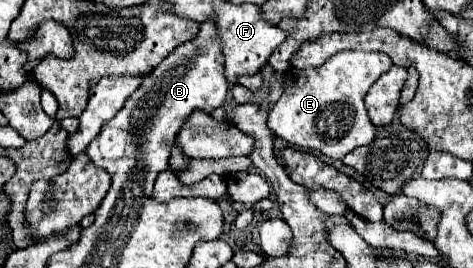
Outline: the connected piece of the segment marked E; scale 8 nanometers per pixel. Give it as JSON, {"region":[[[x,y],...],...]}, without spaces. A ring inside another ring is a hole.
{"region":[[[336,52],[318,68],[290,68],[284,74],[282,96],[268,114],[268,128],[282,140],[318,150],[332,160],[344,158],[358,146],[374,140],[374,124],[368,118],[364,98],[370,86],[392,66],[384,52]]]}

